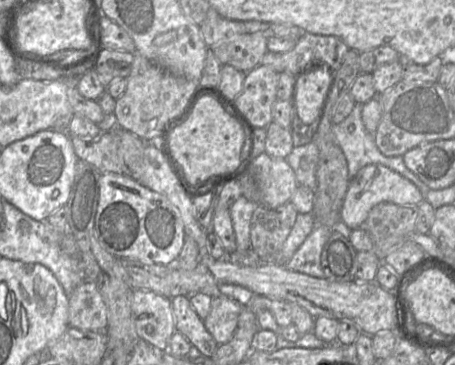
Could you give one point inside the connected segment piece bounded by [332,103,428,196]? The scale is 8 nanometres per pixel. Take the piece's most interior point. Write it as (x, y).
(357, 144)

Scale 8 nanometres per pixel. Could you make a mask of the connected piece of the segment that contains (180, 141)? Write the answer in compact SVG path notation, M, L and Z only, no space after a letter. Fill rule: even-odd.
M204 96L196 104L191 116L169 135L170 152L180 165L190 184L201 185L221 173L238 172L246 163L241 161L247 126L223 103L214 97Z

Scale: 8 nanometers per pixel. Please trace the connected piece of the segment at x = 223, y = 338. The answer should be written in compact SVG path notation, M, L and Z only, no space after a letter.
M220 294L214 297L211 311L204 319L204 326L219 345L229 342L234 336L244 307L227 296Z

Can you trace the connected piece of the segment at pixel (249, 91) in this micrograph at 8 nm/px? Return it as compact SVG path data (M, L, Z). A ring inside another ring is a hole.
M261 64L250 72L247 72L243 89L233 100L252 127L266 128L273 122L272 108L277 100L278 84L279 73L266 65Z

